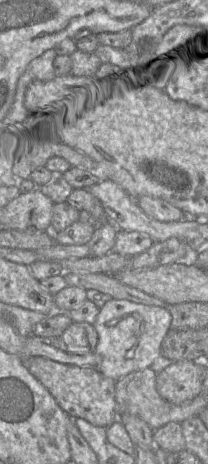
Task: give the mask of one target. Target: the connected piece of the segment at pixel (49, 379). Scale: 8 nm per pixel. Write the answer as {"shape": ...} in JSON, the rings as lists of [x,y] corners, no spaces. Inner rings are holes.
{"shape":[[[41,356],[27,358],[25,362],[31,374],[49,390],[71,418],[82,418],[99,427],[108,427],[117,420],[116,380],[103,375],[97,367],[64,364]]]}

